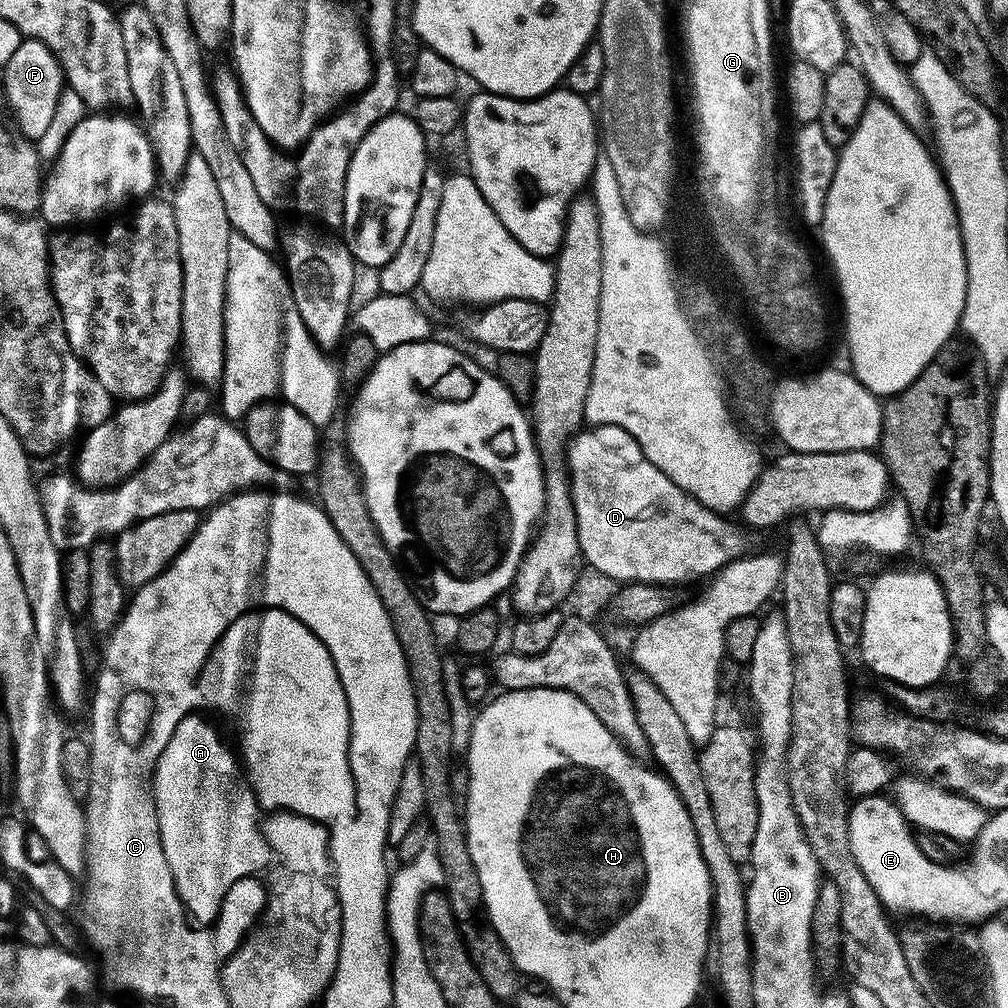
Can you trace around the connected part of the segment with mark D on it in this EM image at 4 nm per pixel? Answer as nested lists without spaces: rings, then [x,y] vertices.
[[[597,425],[578,432],[568,446],[566,463],[578,518],[579,544],[585,563],[595,573],[606,575],[619,584],[677,586],[697,577],[713,577],[730,563],[746,557],[751,549],[752,542],[741,525],[726,521],[729,519],[721,513],[682,491],[668,475],[649,462],[638,441],[625,428]]]

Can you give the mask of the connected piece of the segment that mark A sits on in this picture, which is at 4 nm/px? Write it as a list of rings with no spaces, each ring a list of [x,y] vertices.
[[[200,714],[183,720],[159,759],[153,780],[160,841],[166,853],[167,866],[184,908],[200,926],[215,924],[227,894],[238,882],[261,875],[260,872],[274,862],[272,846],[264,833],[262,809],[241,759],[233,747],[231,750],[226,744],[219,730],[206,720],[209,719]]]

